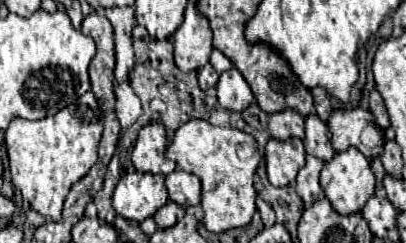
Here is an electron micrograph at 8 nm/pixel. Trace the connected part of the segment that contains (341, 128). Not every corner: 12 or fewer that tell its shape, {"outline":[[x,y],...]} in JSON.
{"outline":[[336,110],[328,120],[332,148],[358,148],[366,158],[380,148],[360,142],[362,130],[374,122],[370,110]]}

